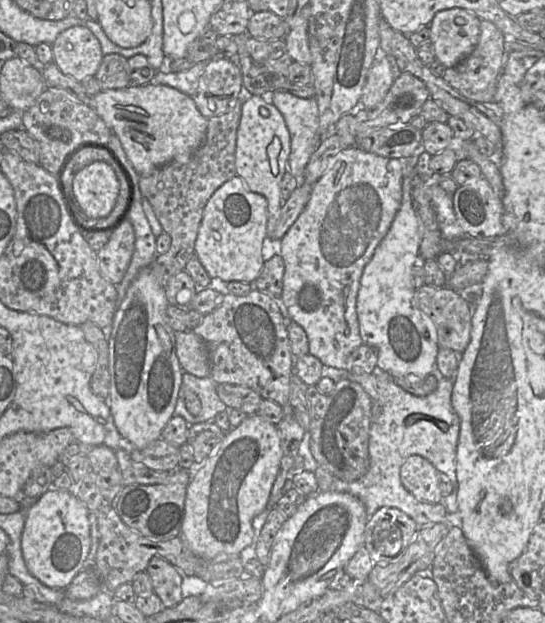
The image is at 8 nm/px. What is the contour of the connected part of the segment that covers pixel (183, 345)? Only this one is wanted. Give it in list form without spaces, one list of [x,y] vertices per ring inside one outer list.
[[[193,331],[175,332],[175,349],[184,372],[196,377],[210,375],[210,360],[205,342]]]

